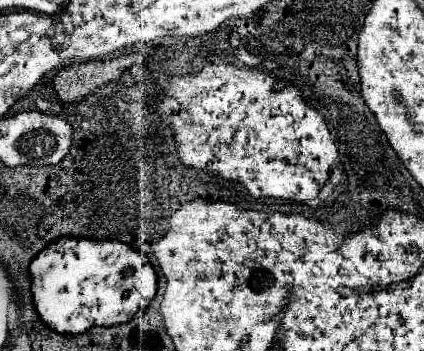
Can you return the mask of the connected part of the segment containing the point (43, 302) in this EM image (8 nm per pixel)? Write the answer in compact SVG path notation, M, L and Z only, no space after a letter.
M68 238L68 240L56 240L56 244L50 244L44 252L40 252L30 262L30 268L28 270L30 270L30 290L32 290L34 308L36 308L38 316L40 316L40 320L48 328L52 328L54 332L58 332L58 334L84 334L86 330L90 330L94 326L116 326L116 324L124 324L124 322L132 320L138 310L144 310L150 304L150 300L156 294L156 284L158 284L158 276L156 276L152 264L138 250L134 250L134 248L130 248L130 246L122 244L122 242L116 242L116 240L72 240L72 238Z

